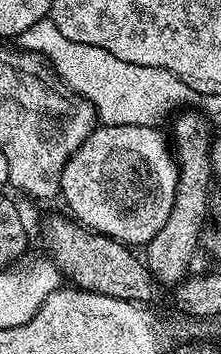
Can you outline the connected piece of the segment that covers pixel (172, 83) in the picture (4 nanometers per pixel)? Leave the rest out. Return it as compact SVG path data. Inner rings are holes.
M51 17L30 25L24 35L19 36L25 52L43 57L56 72L57 79L67 90L84 96L92 103L97 120L109 127L159 124L167 111L187 108L201 102L202 96L191 91L174 73L146 65L130 65L130 61L118 61L114 53L106 53L94 45L82 45L70 41L70 37L59 31Z

